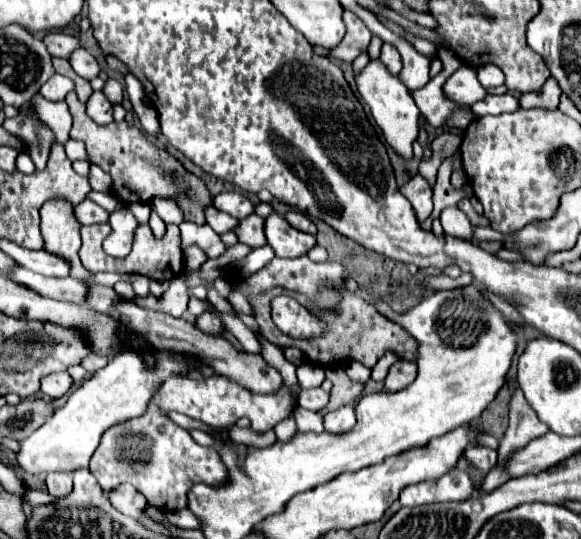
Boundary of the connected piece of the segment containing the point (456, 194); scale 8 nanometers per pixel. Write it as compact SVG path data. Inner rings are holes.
M447 158L447 160L441 164L439 172L437 172L437 182L435 182L435 186L433 186L433 204L435 204L435 208L433 208L431 216L429 216L425 222L421 222L421 226L423 226L425 230L431 230L431 222L433 222L435 218L439 218L439 214L441 214L445 208L457 206L457 202L459 202L461 198L465 198L465 188L455 190L455 188L451 186L451 182L449 182L449 176L451 176L451 158Z

